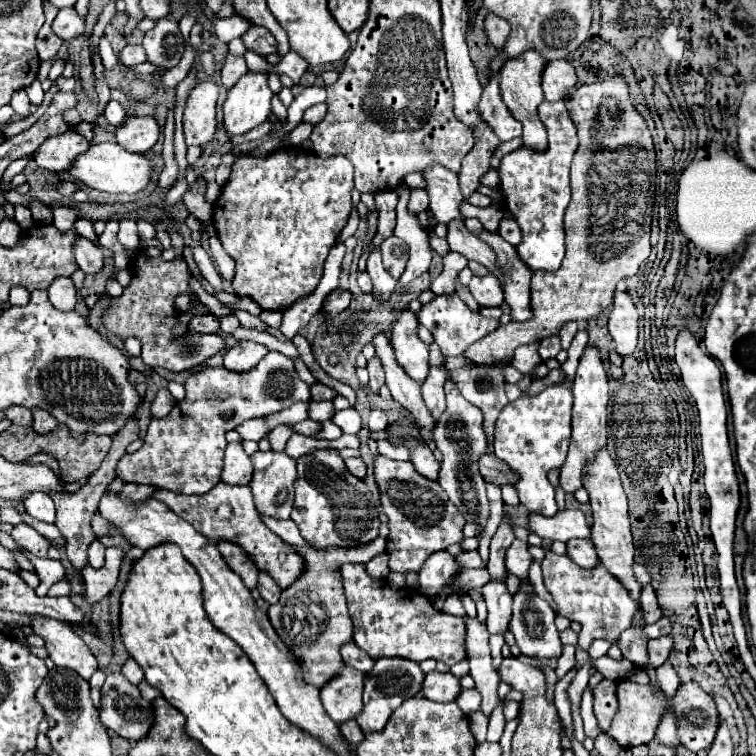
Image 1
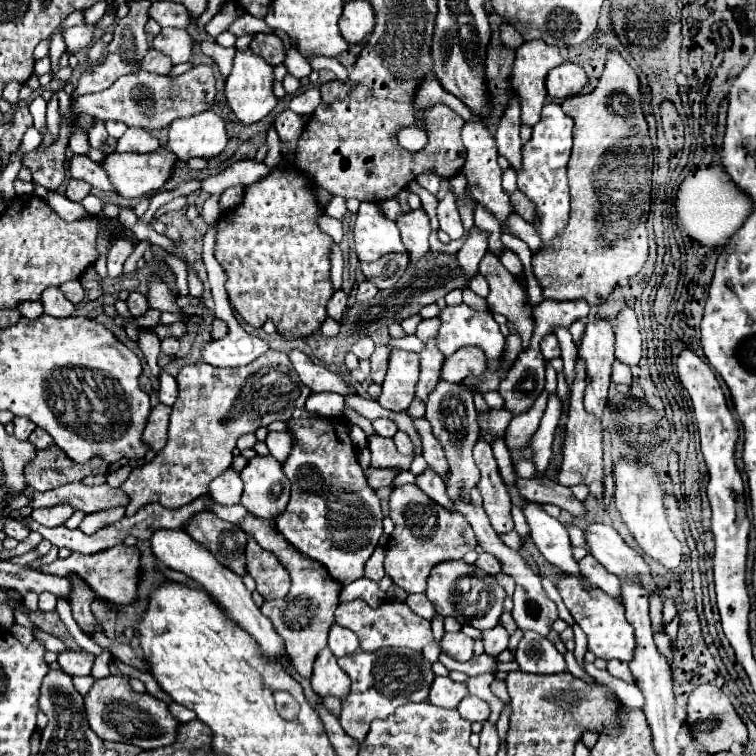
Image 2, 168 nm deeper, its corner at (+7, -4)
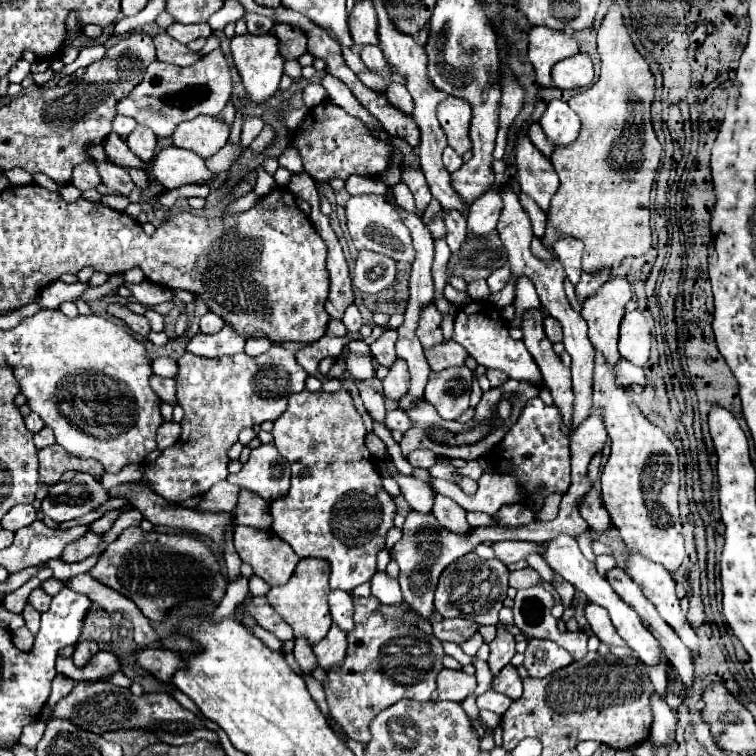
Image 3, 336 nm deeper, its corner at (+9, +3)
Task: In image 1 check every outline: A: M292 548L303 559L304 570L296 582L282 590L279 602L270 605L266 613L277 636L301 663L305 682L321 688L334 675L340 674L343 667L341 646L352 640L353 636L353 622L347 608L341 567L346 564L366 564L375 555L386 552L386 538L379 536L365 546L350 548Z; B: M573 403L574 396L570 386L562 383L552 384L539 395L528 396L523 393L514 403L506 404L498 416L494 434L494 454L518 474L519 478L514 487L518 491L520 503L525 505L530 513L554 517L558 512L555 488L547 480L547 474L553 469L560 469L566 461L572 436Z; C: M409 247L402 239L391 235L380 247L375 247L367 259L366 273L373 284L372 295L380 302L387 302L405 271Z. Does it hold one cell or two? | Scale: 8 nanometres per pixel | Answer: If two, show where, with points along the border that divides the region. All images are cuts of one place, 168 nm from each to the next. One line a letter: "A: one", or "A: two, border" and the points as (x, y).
A: one
B: one
C: two, border (380, 247), (382, 265), (397, 280)

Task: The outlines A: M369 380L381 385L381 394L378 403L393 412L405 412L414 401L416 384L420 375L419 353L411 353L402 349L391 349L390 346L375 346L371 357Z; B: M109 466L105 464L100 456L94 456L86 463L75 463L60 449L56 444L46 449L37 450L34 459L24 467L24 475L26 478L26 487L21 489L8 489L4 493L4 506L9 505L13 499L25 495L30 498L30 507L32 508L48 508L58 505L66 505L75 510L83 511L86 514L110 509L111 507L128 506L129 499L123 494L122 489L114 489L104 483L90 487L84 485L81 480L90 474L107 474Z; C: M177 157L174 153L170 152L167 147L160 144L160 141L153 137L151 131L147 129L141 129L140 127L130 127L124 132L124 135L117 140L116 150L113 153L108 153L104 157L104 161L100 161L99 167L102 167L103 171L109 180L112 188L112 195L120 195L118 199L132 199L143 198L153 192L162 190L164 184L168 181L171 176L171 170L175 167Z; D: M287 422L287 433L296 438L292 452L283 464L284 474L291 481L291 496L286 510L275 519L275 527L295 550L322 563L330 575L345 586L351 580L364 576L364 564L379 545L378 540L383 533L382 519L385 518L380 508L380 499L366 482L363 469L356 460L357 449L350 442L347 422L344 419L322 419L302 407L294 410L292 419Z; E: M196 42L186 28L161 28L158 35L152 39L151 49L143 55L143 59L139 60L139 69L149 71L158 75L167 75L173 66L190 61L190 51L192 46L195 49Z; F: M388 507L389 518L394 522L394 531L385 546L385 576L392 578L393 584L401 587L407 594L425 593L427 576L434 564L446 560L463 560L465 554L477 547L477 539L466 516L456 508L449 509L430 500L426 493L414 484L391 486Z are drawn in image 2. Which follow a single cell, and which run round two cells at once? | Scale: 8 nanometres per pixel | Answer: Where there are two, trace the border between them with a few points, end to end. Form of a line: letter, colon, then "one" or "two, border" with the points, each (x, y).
A: two, border (391, 349), (387, 369), (381, 384)
B: two, border (80, 482), (69, 482), (43, 491), (26, 484)
C: two, border (162, 147), (151, 152), (141, 153), (115, 151)
D: one
E: two, border (151, 49), (159, 50), (173, 65)
F: one

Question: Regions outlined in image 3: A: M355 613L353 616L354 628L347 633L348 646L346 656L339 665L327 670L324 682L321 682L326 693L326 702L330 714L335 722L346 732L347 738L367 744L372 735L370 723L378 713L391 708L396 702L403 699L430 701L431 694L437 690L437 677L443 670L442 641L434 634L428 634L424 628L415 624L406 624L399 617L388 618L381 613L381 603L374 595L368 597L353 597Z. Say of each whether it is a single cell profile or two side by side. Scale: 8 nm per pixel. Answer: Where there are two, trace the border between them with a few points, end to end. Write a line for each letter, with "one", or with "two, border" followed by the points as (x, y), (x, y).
A: one

